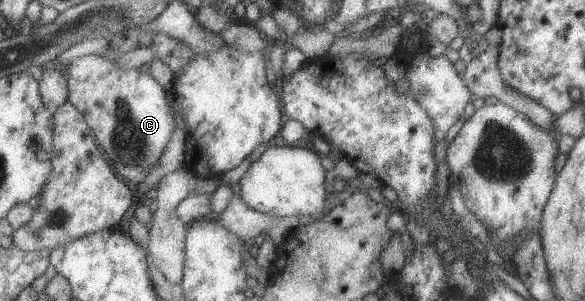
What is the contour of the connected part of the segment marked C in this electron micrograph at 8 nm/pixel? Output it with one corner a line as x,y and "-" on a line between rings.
81,55
62,68
68,89
67,102
83,117
114,173
137,186
150,174
167,145
175,123
159,83
138,69
121,69
101,55

